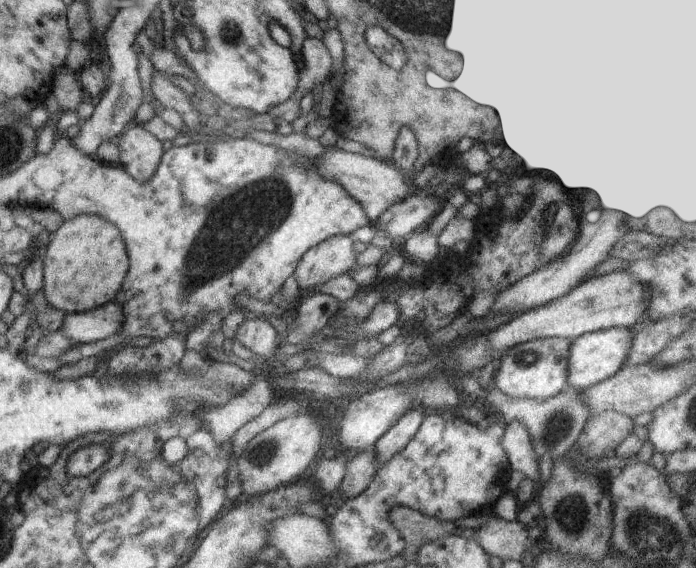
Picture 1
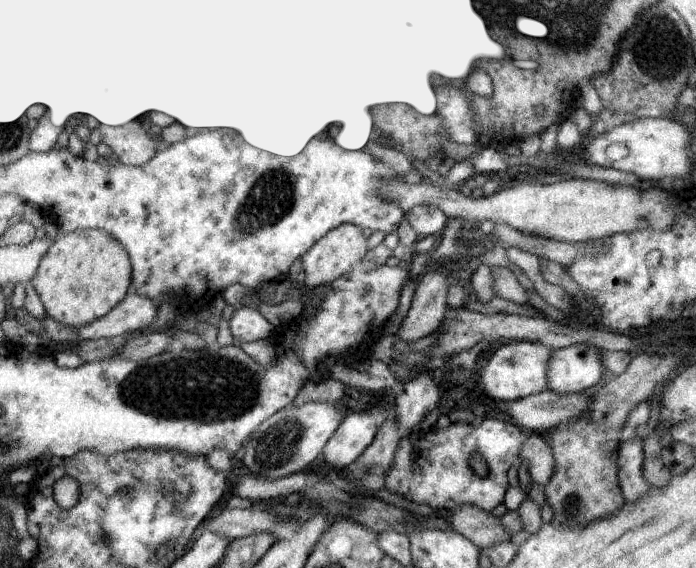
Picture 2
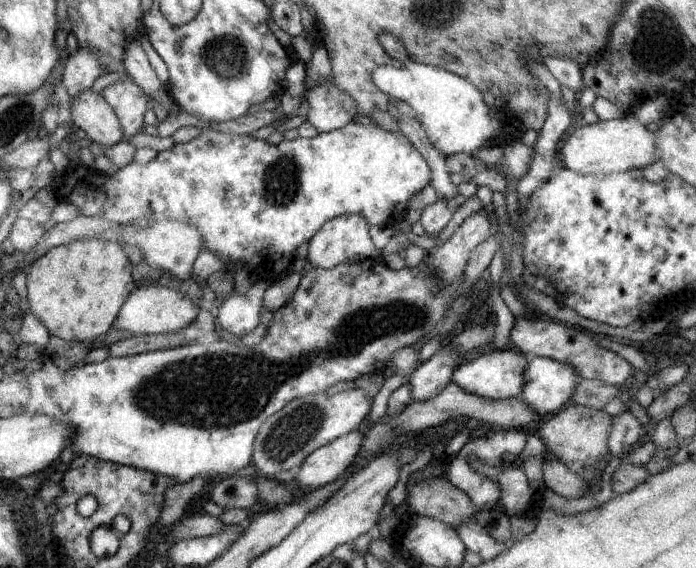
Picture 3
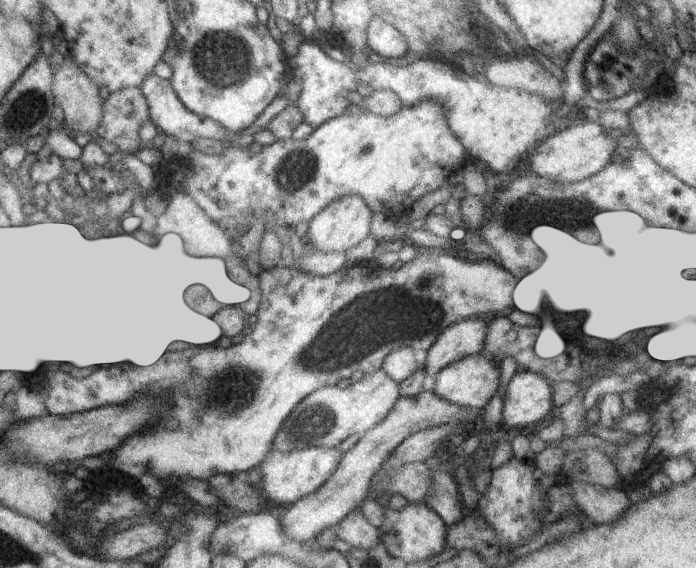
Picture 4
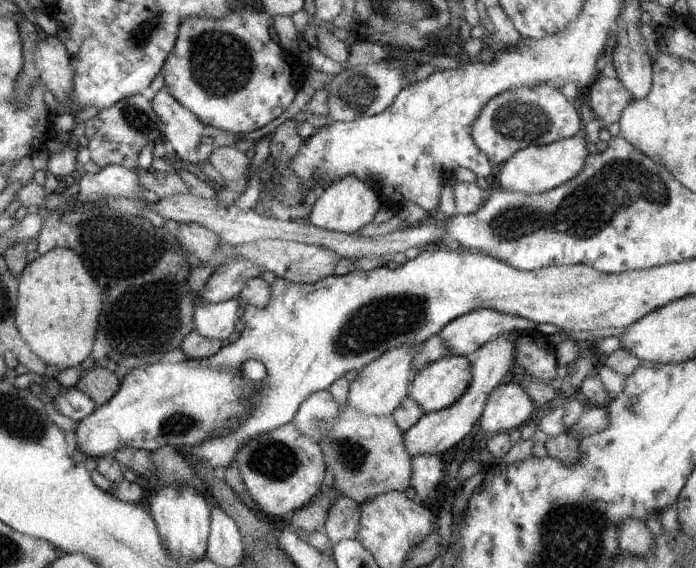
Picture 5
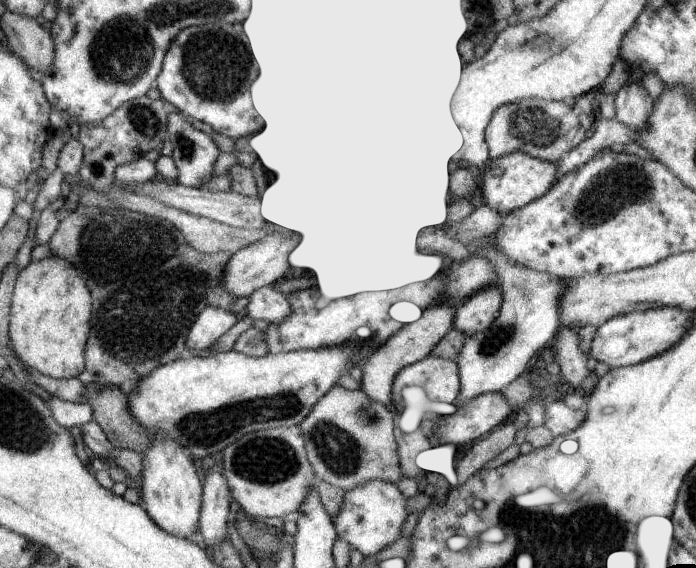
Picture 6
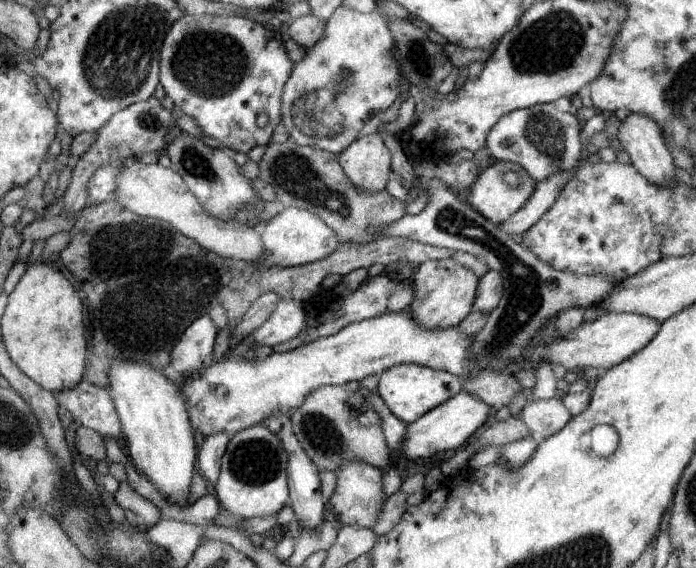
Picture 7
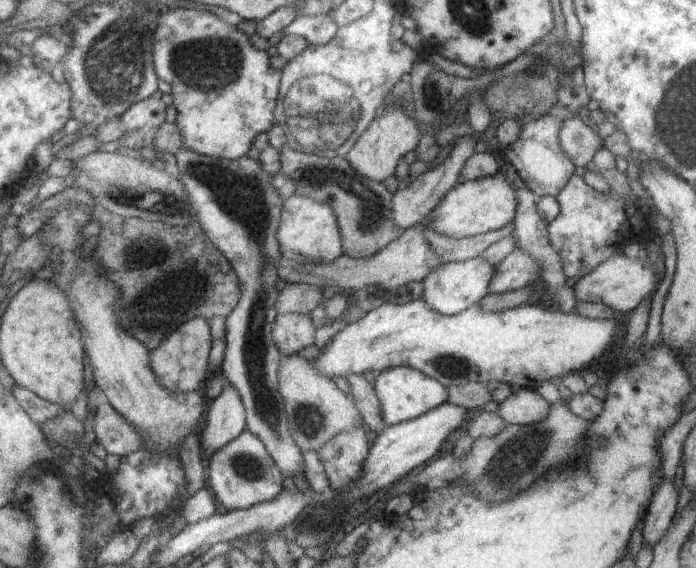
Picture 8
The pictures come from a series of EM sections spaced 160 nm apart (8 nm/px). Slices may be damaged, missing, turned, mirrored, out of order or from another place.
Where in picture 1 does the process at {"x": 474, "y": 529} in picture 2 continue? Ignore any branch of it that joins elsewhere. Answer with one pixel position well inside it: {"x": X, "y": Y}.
{"x": 510, "y": 541}

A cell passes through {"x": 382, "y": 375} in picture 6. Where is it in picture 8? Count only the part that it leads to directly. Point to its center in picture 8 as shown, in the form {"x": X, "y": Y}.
{"x": 456, "y": 286}

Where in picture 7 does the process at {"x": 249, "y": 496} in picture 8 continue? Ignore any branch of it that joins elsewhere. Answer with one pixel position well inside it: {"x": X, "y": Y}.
{"x": 254, "y": 478}

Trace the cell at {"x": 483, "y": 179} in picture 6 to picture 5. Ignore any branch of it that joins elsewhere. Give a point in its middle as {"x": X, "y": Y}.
{"x": 536, "y": 169}

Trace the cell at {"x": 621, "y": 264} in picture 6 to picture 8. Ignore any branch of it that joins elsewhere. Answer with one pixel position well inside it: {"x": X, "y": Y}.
{"x": 593, "y": 225}

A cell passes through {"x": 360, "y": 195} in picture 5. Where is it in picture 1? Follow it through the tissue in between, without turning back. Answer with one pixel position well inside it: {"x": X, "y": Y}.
{"x": 336, "y": 256}

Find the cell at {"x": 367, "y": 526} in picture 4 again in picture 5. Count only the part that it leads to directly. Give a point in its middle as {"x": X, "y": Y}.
{"x": 343, "y": 522}

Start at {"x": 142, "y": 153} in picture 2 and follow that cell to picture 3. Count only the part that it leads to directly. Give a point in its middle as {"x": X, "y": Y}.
{"x": 91, "y": 112}

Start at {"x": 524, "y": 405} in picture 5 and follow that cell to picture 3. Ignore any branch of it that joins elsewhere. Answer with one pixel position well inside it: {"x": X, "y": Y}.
{"x": 550, "y": 383}

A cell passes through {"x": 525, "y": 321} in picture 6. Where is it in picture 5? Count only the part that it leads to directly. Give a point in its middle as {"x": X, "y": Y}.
{"x": 436, "y": 432}

